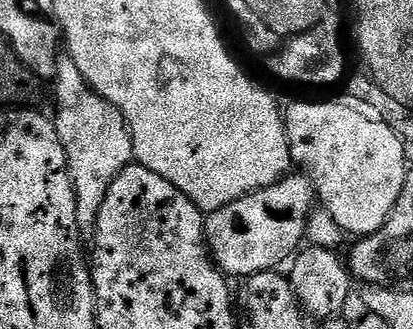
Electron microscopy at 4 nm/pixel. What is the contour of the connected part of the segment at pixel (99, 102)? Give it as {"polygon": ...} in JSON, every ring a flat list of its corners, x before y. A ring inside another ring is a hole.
{"polygon":[[68,54,59,55,57,74,53,78,52,86,55,86,54,92,58,102,58,109,52,112,52,119,56,134,60,134,60,142,64,146,66,169,70,171,70,181,76,194,78,226,79,229,90,230,98,221,100,206,104,206,104,198,108,198,108,186,112,186,114,179,134,160,132,134,128,130,124,114,120,114,120,110,116,110,112,102,108,102,103,96,96,94,96,90,92,90,92,86,86,81,84,74,80,74,76,62,72,62]]}

